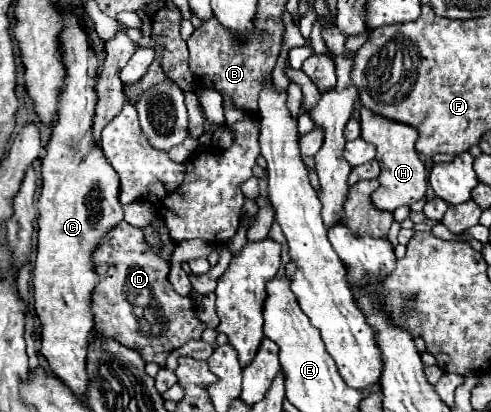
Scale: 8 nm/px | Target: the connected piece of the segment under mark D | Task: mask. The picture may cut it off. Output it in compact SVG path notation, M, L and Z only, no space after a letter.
M126 220L118 222L118 226L114 226L92 252L92 260L98 274L98 284L92 292L92 312L98 332L118 340L124 346L136 348L146 362L158 362L162 368L170 350L184 346L190 338L200 338L204 324L198 320L190 298L180 296L172 290L168 282L170 266L148 248L142 228L130 226Z

